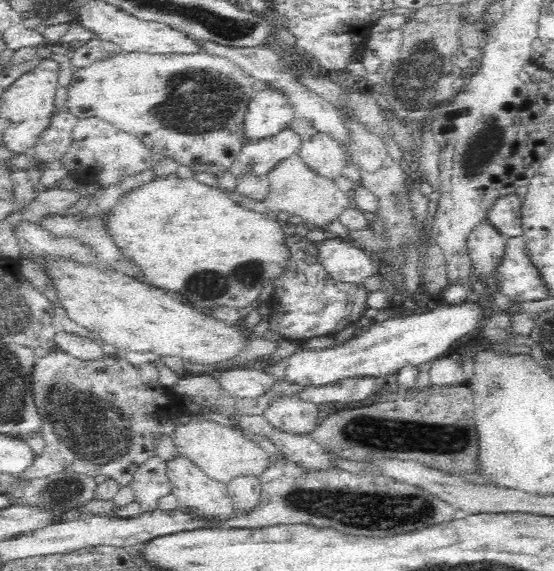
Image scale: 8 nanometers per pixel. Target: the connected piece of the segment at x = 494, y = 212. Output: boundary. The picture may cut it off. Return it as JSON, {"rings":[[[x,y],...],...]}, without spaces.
{"rings":[[[521,192],[499,197],[485,213],[485,221],[502,237],[520,237],[523,234],[521,226]]]}

